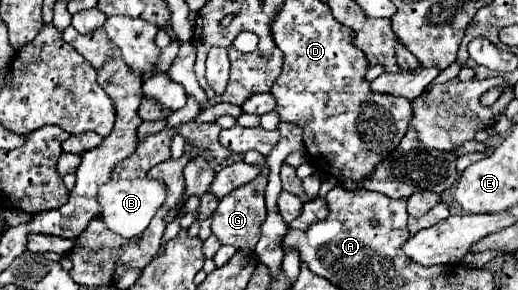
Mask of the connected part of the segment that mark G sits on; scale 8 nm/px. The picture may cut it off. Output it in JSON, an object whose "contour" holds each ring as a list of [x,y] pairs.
{"contour":[[[258,176],[256,180],[236,188],[236,192],[230,192],[224,196],[212,216],[212,232],[218,236],[222,244],[230,244],[236,250],[252,252],[258,238],[260,238],[260,226],[266,218],[266,206],[264,206],[264,188],[266,188],[266,178]]]}

